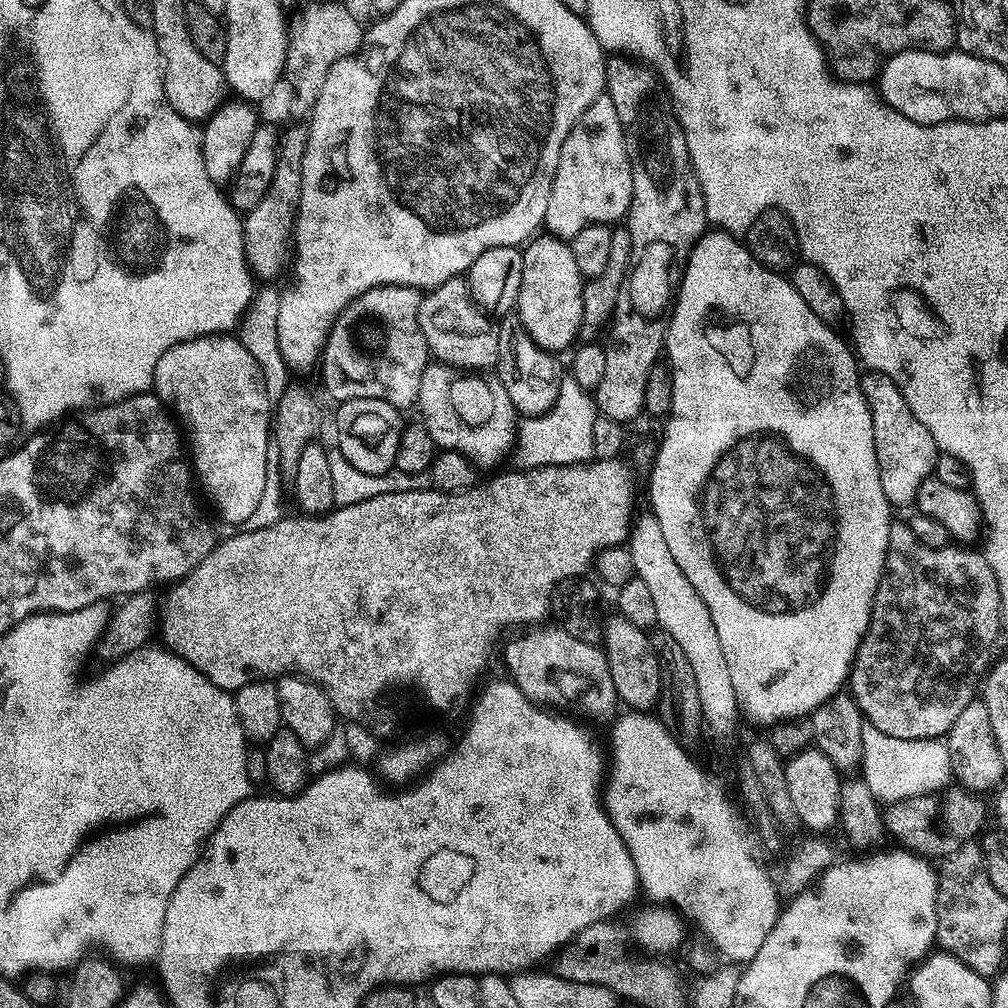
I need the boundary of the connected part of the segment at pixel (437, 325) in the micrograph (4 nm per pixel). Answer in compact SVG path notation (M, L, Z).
M467 279L447 280L431 289L421 299L418 322L422 326L429 353L439 363L449 364L452 368L467 370L473 374L495 369L500 330L497 321L476 303Z

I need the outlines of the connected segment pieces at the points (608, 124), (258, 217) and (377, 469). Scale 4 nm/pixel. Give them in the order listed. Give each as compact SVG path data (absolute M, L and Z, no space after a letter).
M602 94L586 106L582 118L578 118L562 146L543 227L553 236L571 241L578 230L586 230L591 224L615 225L627 217L633 190L634 178L624 141L624 127L618 122L614 102Z
M304 124L292 126L279 135L274 178L269 184L268 193L254 210L247 213L243 221L245 260L252 274L259 279L260 277L270 278L282 268L286 240L288 238L289 241L289 230L293 227L295 215L299 209L302 158L305 157L308 142L308 127Z
M358 398L346 400L339 405L336 412L335 447L363 474L382 475L394 468L398 454L398 442L402 431L400 424L401 409L395 408L390 402L382 402L374 398Z

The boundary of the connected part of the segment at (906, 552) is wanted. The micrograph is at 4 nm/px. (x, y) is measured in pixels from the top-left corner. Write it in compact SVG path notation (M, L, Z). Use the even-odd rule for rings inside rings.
M900 518L893 519L888 531L888 549L884 559L884 572L880 575L880 585L874 594L868 632L858 646L856 657L852 659L852 671L846 681L852 696L858 702L860 713L863 714L865 721L874 725L882 734L888 734L890 738L939 740L947 737L954 722L958 722L958 718L962 715L962 710L966 710L966 706L970 706L970 702L977 699L982 688L982 681L994 663L994 657L997 655L997 653L995 654L996 643L1000 640L1000 627L1002 627L1001 610L1002 598L998 594L998 578L994 574L994 570L990 570L990 562L985 558L983 551L973 550L968 546L946 548L922 546L922 542L918 542L918 538L914 534L911 523L904 521L903 524Z

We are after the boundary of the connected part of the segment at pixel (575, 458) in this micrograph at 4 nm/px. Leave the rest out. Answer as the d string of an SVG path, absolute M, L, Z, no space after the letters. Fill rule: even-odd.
M571 374L559 386L558 399L544 416L525 417L517 425L514 445L515 464L519 469L542 468L546 465L573 467L587 463L593 452L593 426L598 415L595 401Z

